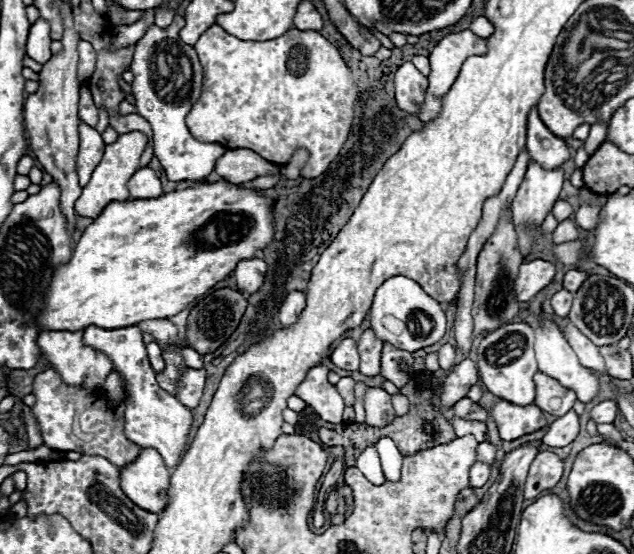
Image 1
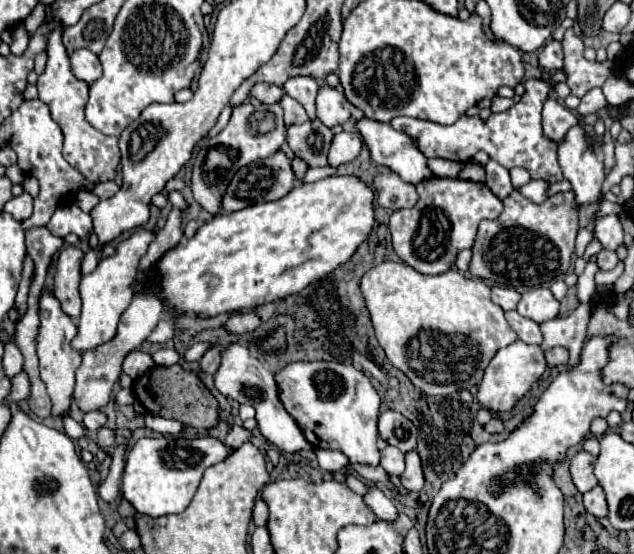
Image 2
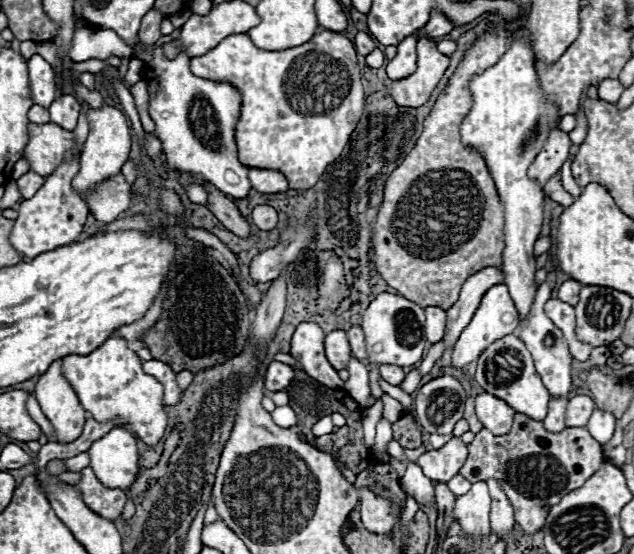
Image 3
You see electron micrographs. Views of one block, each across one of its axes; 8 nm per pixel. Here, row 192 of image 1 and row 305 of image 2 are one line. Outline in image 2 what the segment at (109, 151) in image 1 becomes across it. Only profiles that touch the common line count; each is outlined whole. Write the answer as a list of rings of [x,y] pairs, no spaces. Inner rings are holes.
[[[150,230],[134,232],[130,238],[122,240],[116,246],[114,256],[102,258],[98,268],[82,278],[82,282],[80,282],[82,314],[78,318],[78,334],[72,340],[72,346],[78,352],[86,352],[86,350],[96,348],[96,346],[100,346],[100,344],[114,338],[118,320],[120,320],[122,312],[128,308],[128,304],[132,302],[132,296],[134,296],[134,282],[136,282],[140,258],[146,254],[146,250],[148,250],[150,242],[154,240],[154,236],[156,234],[150,232]]]

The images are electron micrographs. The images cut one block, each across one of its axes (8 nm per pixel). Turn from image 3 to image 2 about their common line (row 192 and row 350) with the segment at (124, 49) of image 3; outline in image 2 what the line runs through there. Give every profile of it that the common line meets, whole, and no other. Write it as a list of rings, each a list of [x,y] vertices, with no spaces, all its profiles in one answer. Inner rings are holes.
[[[230,344],[228,348],[224,348],[222,364],[220,364],[220,368],[218,368],[216,376],[214,376],[214,384],[226,398],[232,398],[232,400],[236,400],[240,404],[254,406],[260,434],[268,442],[278,446],[278,450],[282,450],[286,454],[294,454],[294,452],[300,452],[300,450],[312,450],[314,448],[306,440],[306,436],[302,436],[302,430],[298,428],[296,420],[284,410],[284,406],[282,406],[280,398],[278,398],[278,388],[274,384],[274,374],[264,366],[262,360],[252,358],[246,346]]]

